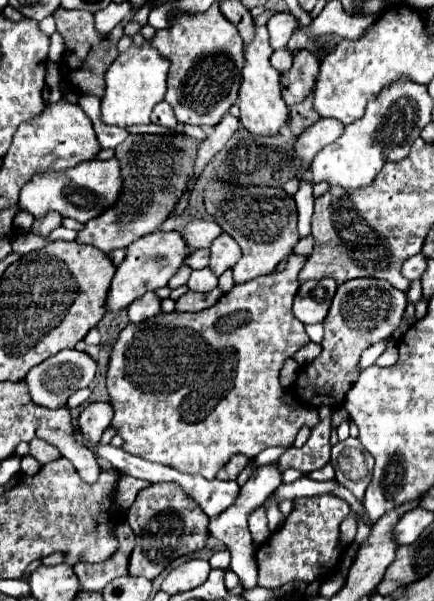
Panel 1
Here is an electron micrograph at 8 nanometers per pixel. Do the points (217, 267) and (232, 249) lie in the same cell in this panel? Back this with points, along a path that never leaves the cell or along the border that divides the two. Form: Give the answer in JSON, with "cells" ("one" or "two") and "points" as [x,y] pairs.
{"cells":"one","points":[[225,258]]}

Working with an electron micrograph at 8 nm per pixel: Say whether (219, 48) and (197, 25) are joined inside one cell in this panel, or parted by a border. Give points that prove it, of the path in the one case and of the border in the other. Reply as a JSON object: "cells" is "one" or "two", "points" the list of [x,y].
{"cells":"one","points":[[208,41]]}

